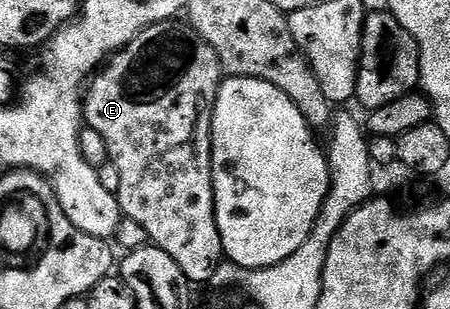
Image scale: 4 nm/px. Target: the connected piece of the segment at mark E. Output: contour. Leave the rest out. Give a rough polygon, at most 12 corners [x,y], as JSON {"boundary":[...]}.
{"boundary":[[188,22],[88,80],[122,216],[212,284],[221,62]]}

